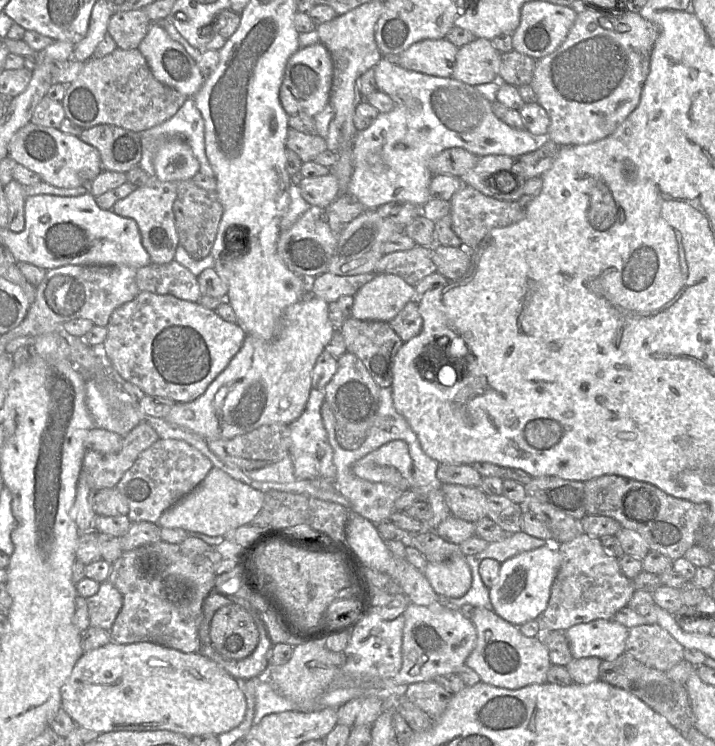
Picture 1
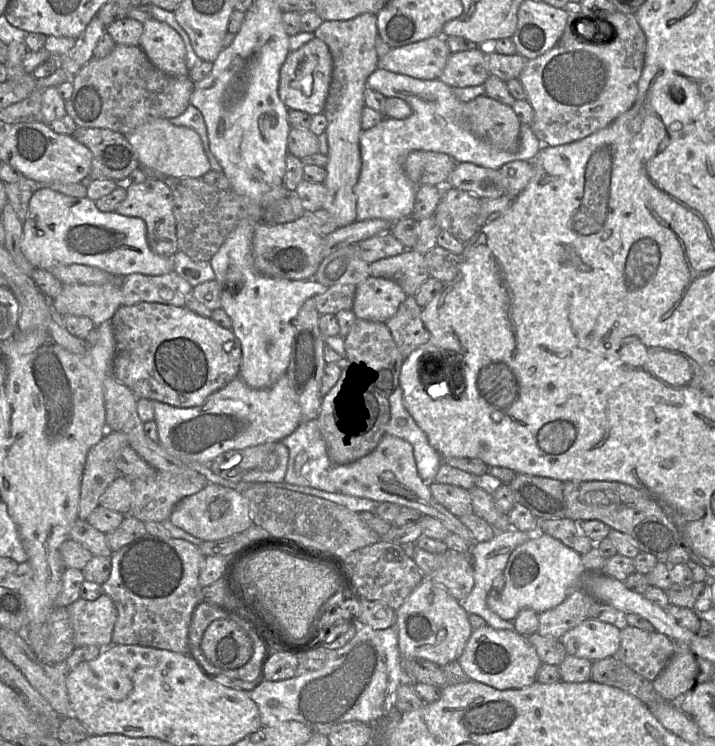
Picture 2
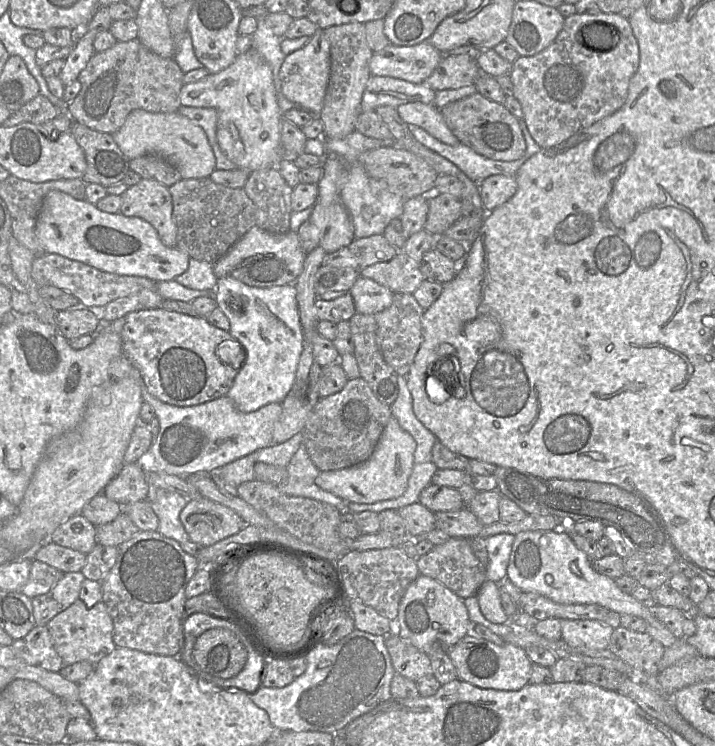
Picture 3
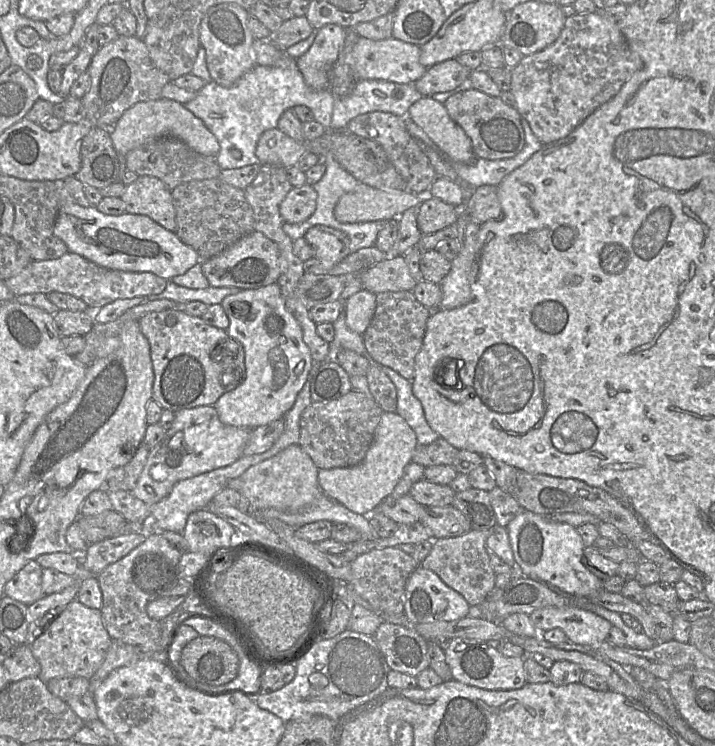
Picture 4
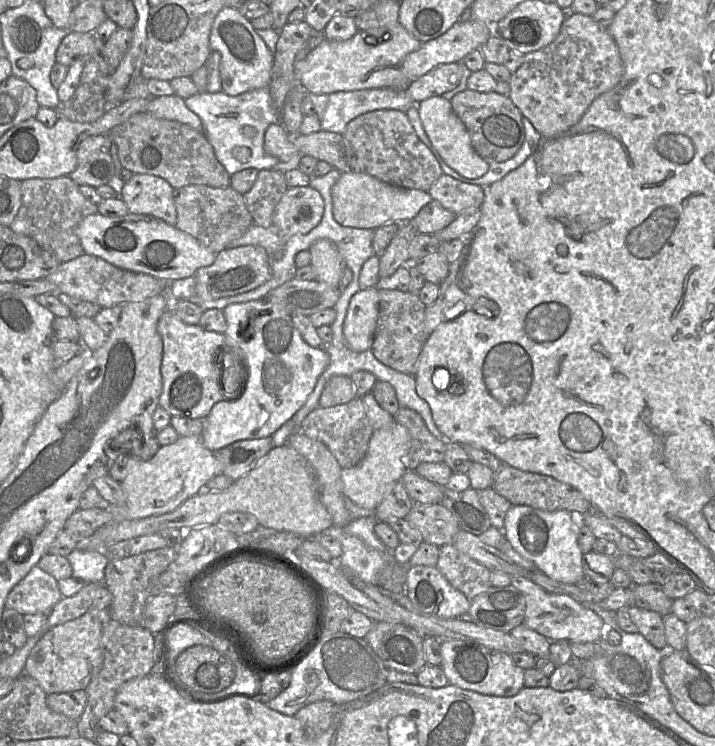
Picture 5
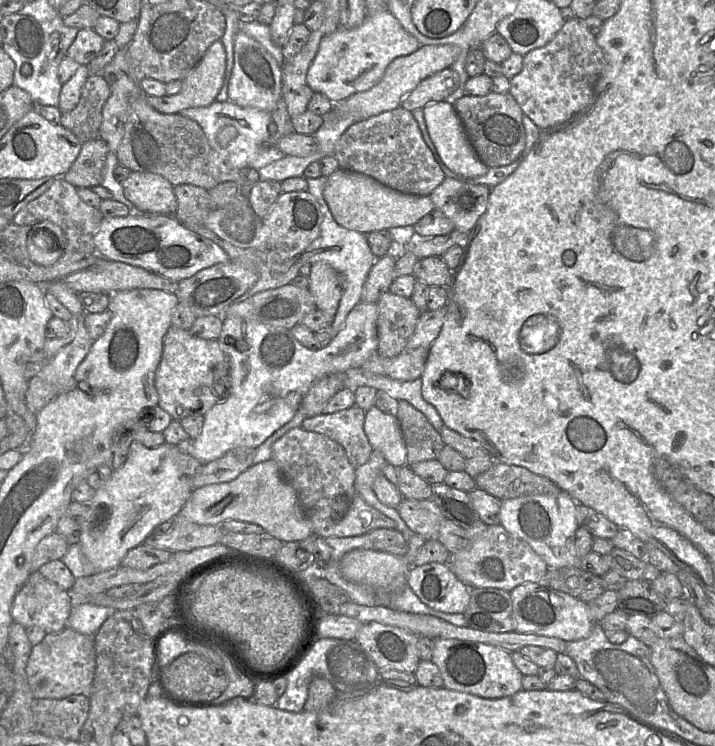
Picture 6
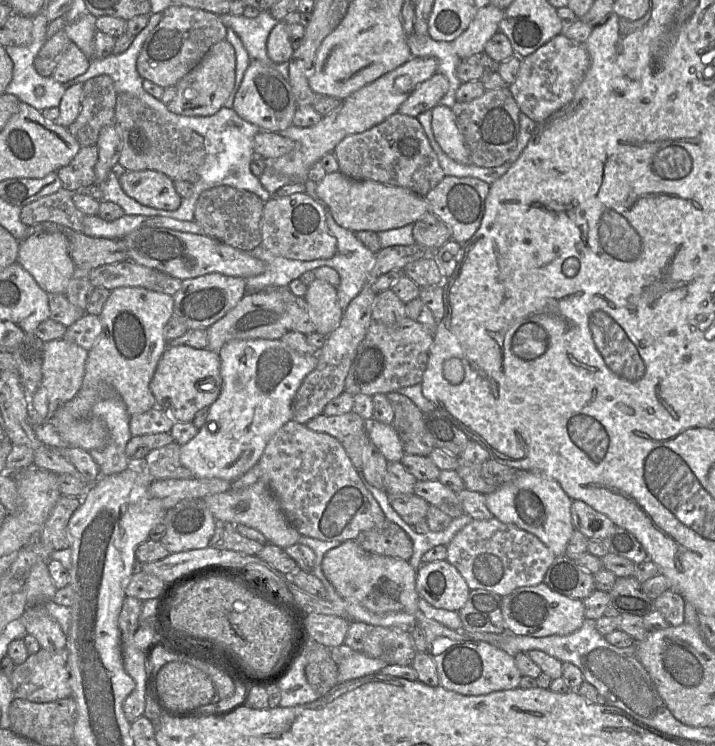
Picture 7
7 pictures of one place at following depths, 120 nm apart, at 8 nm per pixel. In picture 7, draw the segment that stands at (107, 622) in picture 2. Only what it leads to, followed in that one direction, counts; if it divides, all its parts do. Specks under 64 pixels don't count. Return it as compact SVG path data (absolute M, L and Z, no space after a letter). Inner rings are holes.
M41 648L37 653L29 655L23 664L15 666L9 676L14 699L24 699L35 703L53 702L71 697L69 679L67 648L57 652Z

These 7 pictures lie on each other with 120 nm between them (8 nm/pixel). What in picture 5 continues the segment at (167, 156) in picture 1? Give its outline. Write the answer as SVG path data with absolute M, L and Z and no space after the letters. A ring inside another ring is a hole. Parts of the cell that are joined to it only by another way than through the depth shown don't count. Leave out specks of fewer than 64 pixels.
M176 94L150 98L146 112L157 118L176 120L204 132L199 116L186 107L185 99Z

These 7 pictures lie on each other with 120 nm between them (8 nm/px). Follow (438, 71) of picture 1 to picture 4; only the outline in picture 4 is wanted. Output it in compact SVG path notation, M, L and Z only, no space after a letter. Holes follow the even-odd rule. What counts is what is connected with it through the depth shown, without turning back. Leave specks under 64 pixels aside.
M360 36L352 51L346 56L357 80L376 79L397 83L413 83L419 80L427 68L420 63L421 47L394 37L372 40Z

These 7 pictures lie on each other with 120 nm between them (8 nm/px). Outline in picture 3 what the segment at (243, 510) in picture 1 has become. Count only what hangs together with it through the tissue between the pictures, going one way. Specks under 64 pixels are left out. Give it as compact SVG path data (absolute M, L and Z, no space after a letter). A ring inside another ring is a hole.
M205 497L189 499L180 520L190 540L204 547L238 533L246 525L235 511Z

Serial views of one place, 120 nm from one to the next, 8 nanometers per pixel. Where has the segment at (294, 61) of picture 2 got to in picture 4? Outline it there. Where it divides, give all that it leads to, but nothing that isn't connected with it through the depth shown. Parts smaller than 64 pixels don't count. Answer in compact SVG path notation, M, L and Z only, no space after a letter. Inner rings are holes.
M327 24L317 30L316 38L296 64L306 84L321 90L330 87L330 70L337 60L346 37L346 29L338 24Z

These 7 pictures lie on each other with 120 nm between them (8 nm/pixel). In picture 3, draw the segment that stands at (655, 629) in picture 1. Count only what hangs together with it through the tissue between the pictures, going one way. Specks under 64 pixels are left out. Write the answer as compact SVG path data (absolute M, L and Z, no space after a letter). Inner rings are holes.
M619 626L611 635L608 649L631 667L658 677L665 647L649 633Z

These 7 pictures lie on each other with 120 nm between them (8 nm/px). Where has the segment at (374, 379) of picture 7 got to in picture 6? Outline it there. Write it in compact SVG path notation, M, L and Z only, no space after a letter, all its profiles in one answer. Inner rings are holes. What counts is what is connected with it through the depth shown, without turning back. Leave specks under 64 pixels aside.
M446 305L438 310L422 311L413 334L396 357L371 356L361 368L399 381L421 378L430 347L439 335L446 319Z

